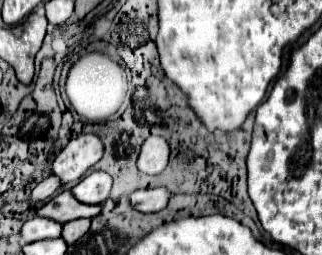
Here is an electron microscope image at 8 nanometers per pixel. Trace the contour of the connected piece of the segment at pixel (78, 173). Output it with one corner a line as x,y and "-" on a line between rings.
81,134
57,154
51,172
57,174
63,184
77,182
103,158
103,152
103,140
97,134

